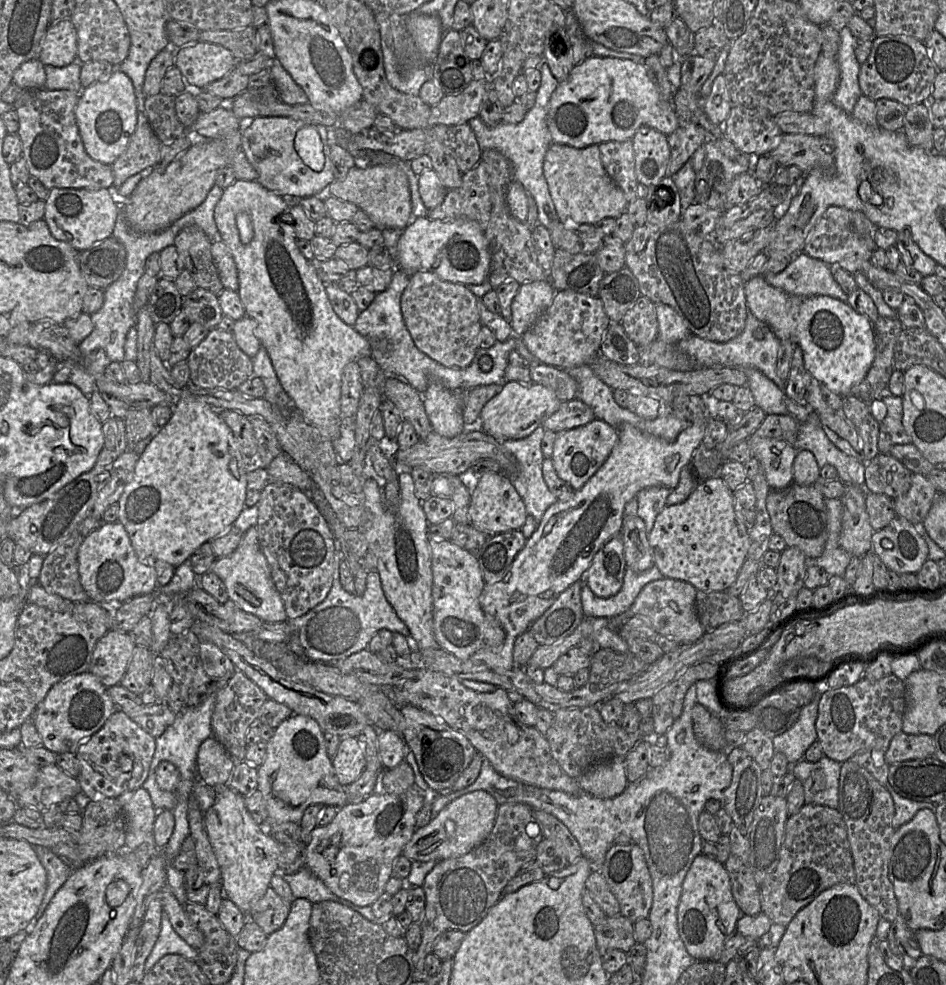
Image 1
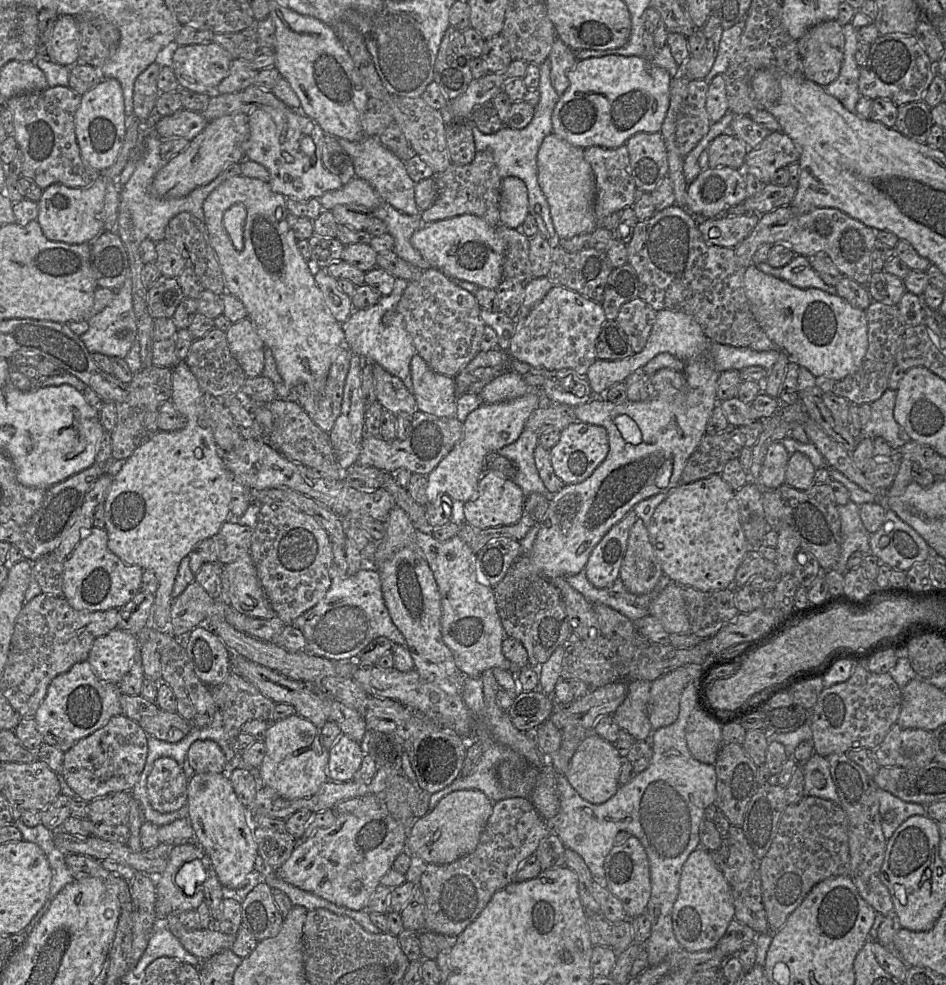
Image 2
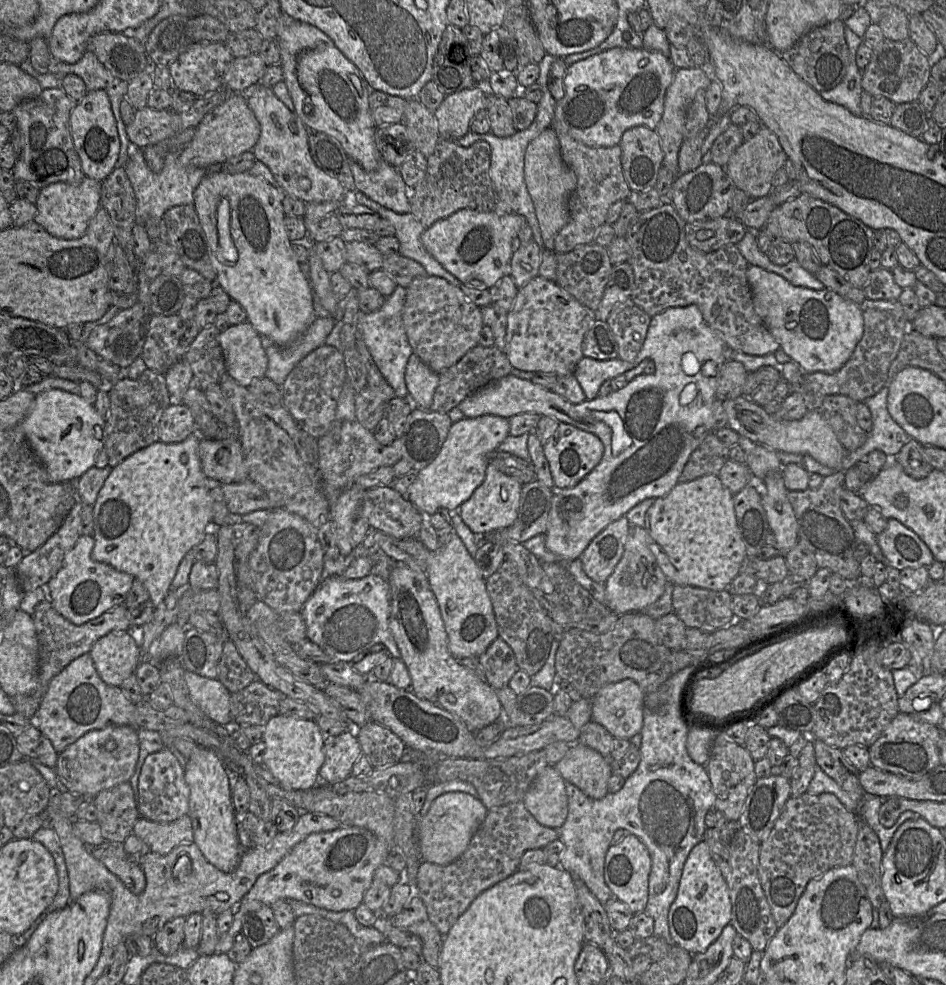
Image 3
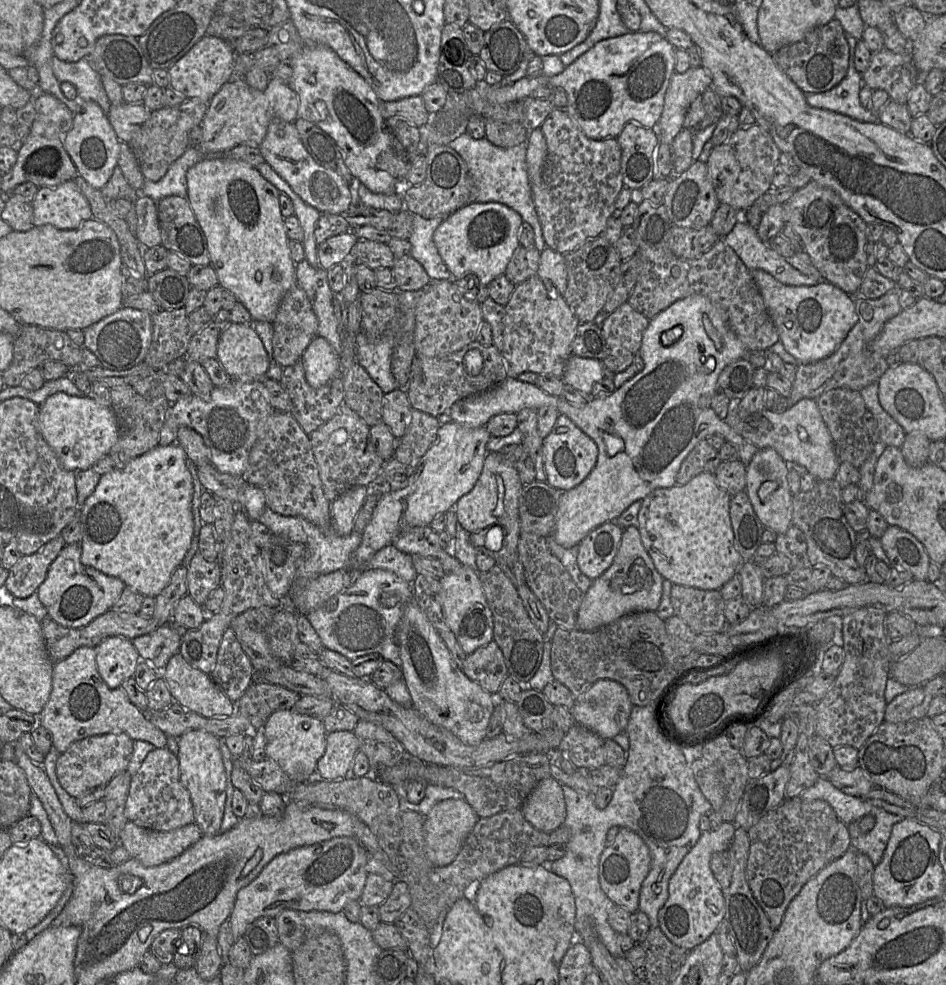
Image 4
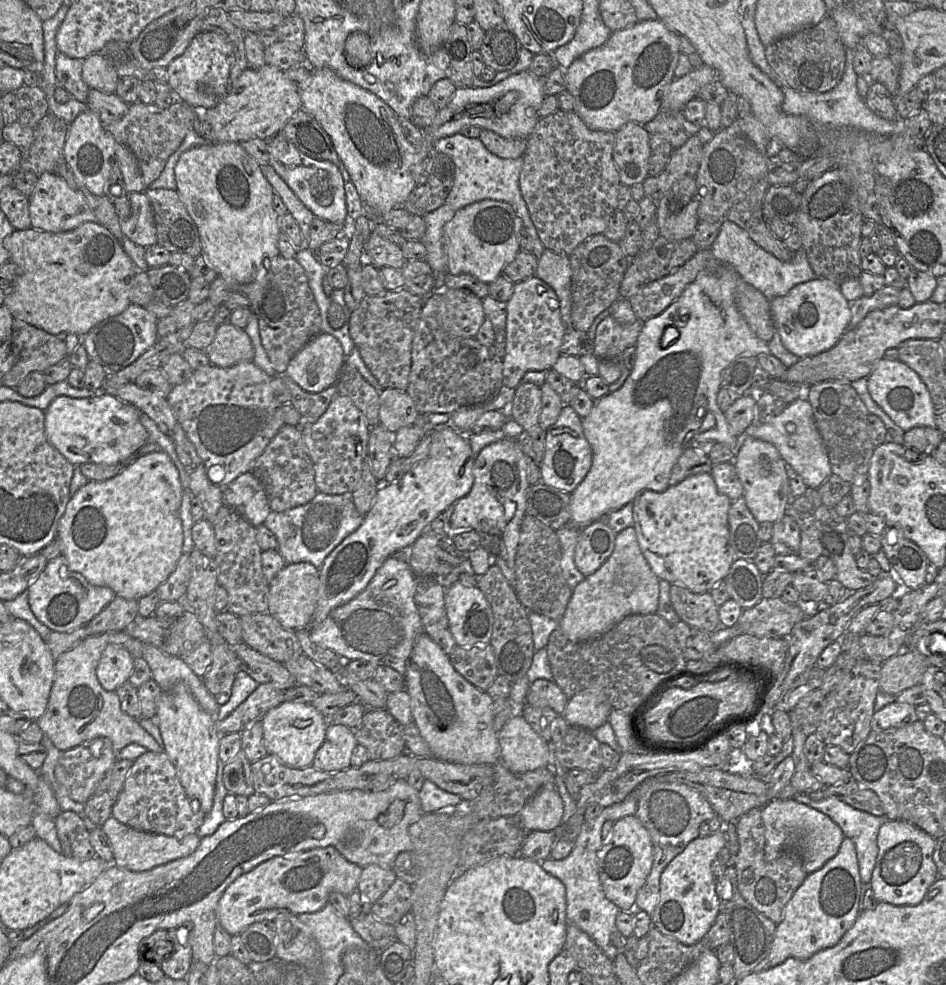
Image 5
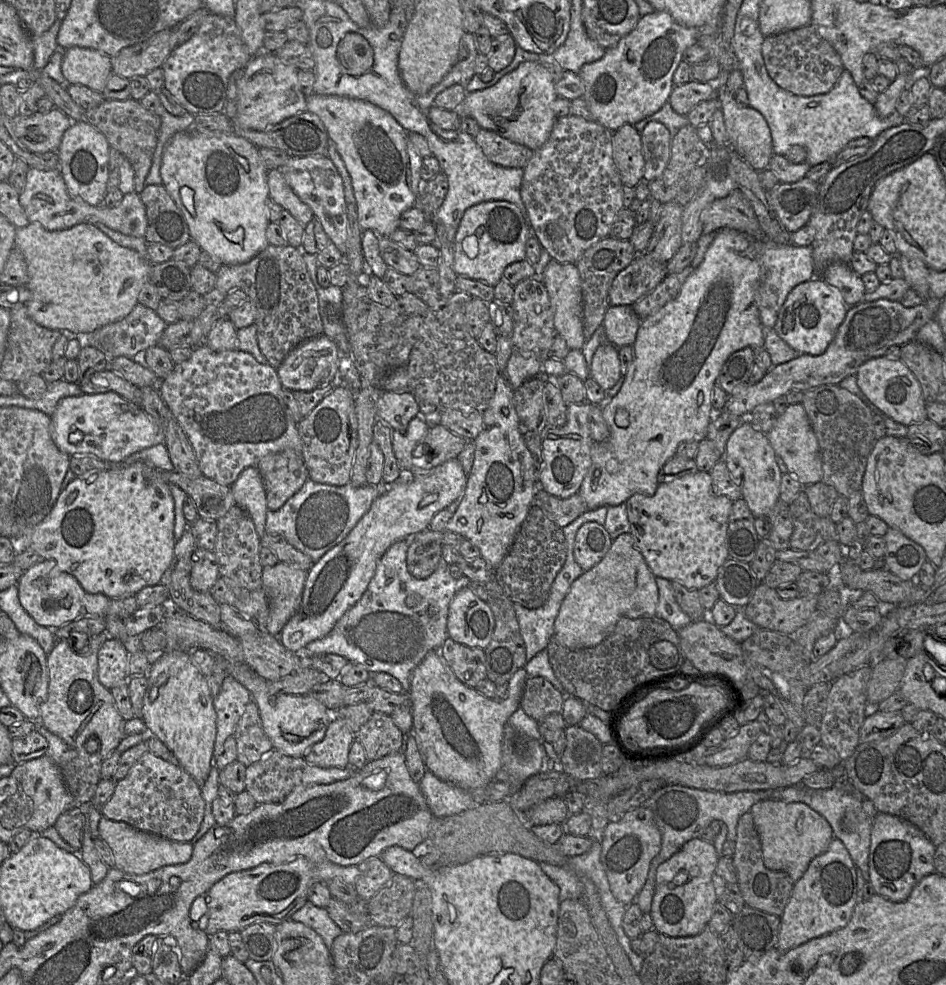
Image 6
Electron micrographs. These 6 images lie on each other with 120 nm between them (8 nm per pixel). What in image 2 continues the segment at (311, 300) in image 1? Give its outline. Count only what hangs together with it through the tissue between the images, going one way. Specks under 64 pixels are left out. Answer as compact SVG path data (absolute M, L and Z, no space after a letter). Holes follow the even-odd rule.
M242 175L234 176L223 181L205 199L203 203L204 223L208 231L210 244L217 255L217 259L223 272L225 291L235 296L243 303L247 311L247 317L255 325L257 334L262 339L264 345L271 349L276 362L277 370L280 376L282 377L284 383L289 388L292 388L298 384L307 384L309 387L323 388L332 363L336 360L336 358L341 354L343 350L347 349L345 333L343 331L342 324L340 324L331 314L329 308L327 307L324 301L323 293L316 284L314 278L314 267L312 266L310 261L306 261L304 259L304 257L297 248L298 240L296 239L293 231L291 230L287 222L289 211L286 207L286 200L287 198L282 194L272 191L268 182L256 178L249 178ZM237 203L244 205L247 212L243 229L244 247L242 251L238 251L235 249L230 236L223 225L224 213L231 206Z

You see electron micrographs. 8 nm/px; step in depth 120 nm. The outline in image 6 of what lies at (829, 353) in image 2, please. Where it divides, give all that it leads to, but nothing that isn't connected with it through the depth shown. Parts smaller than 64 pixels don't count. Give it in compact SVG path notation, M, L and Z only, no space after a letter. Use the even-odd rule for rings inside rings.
M814 277L798 284L789 292L773 328L781 339L800 354L820 355L833 340L848 308L836 288L821 277Z

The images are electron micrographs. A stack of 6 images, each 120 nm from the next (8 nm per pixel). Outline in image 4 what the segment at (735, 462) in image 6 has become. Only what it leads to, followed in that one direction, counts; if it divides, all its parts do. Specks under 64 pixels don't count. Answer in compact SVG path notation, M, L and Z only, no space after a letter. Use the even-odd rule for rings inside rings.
M759 448L746 466L746 488L753 509L767 529L783 534L792 524L792 494L788 484L788 467L772 448Z

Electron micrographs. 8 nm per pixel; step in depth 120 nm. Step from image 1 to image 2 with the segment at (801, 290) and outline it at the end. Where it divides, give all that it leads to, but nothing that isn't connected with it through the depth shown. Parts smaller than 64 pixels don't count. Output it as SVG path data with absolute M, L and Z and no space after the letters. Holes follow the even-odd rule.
M795 255L788 264L780 268L771 267L767 262L756 266L763 273L784 280L797 288L817 288L829 294L837 294L835 287L827 285L821 279L805 256Z

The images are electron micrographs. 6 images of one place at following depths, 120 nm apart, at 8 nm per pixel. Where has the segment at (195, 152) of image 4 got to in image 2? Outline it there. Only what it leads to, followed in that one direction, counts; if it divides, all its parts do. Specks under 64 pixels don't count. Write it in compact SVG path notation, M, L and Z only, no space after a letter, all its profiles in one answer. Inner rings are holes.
M146 133L144 138L144 150L135 162L135 170L130 179L123 186L120 193L120 202L129 209L134 226L137 244L149 239L155 243L165 239L165 229L169 221L181 212L189 212L204 222L203 203L208 195L224 180L221 173L210 183L200 186L188 195L179 198L161 198L152 191L152 182L156 173L165 165L160 155L161 139L157 133Z

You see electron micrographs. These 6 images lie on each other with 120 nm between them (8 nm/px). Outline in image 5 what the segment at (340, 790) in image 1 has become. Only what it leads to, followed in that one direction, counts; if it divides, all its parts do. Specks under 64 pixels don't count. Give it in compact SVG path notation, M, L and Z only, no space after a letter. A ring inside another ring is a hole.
M284 700L264 715L262 727L264 745L268 753L276 755L288 767L305 768L313 764L315 754L325 739L327 719L311 704Z

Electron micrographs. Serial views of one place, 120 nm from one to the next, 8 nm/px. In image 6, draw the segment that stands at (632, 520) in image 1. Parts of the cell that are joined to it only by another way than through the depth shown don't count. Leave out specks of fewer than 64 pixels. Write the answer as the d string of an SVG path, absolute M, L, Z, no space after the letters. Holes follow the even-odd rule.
M630 533L619 535L613 540L603 559L571 584L554 622L554 636L569 649L593 647L613 631L621 617L635 619L642 616L654 616L658 603L658 587L655 578L643 555L636 548L633 536Z

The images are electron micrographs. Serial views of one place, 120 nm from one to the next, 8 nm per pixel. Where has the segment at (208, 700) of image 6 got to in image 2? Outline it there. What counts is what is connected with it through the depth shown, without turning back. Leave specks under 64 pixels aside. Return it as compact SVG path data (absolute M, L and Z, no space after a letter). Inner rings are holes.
M195 773L188 779L186 805L194 840L210 858L221 885L229 890L242 888L247 876L255 870L258 851L250 810L237 798L228 775Z

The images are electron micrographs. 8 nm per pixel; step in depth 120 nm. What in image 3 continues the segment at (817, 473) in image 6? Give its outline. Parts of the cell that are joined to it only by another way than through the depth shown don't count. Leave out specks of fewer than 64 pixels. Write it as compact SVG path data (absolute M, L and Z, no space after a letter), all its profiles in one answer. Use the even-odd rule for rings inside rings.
M740 396L725 400L723 406L728 416L728 426L740 436L776 452L810 455L819 463L836 471L842 471L844 448L819 410L811 411L798 420L778 420L749 397Z

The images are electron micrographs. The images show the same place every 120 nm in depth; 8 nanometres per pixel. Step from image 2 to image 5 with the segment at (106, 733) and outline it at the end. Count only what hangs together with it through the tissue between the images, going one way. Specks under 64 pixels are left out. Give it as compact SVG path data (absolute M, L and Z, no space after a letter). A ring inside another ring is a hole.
M102 738L103 747L99 756L90 751L93 742L86 741L62 751L54 771L57 781L69 796L81 803L91 798L98 782L118 759L118 753L113 750L108 738Z

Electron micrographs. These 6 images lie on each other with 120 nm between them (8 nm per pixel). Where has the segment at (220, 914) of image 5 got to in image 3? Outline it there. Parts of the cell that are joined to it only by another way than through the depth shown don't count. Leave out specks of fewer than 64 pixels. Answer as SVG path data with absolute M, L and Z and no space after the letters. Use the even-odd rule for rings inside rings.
M340 826L332 831L310 834L275 867L257 878L234 908L233 923L228 932L219 937L215 953L227 953L232 948L236 935L242 931L245 914L262 904L271 906L277 900L293 899L335 912L355 910L374 879L374 871L387 861L389 855L389 846L365 828Z

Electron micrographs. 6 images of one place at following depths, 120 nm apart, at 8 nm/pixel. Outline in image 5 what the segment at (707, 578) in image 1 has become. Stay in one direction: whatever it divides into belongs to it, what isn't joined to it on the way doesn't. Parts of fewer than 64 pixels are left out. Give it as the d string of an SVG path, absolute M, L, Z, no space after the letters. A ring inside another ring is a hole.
M711 473L691 475L663 492L641 490L638 493L633 500L633 527L646 561L660 580L685 587L693 593L706 593L726 578L735 560L728 525L731 504L729 497L718 492Z

